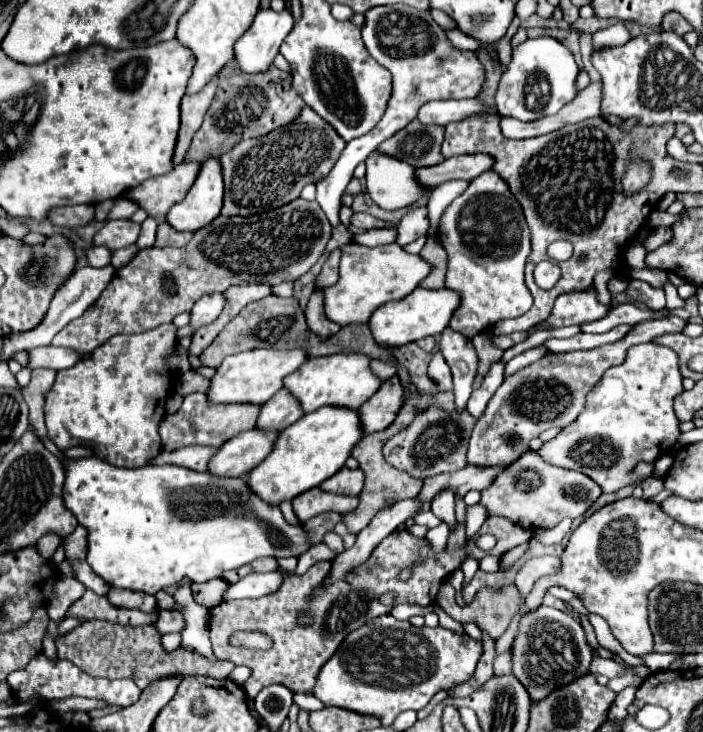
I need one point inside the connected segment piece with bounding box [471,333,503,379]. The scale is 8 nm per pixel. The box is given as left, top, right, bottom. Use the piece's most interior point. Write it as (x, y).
(487, 353)

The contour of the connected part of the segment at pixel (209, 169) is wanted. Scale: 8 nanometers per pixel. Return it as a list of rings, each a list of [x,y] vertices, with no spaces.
[[[208,156],[200,164],[200,172],[178,204],[174,204],[166,220],[176,230],[200,230],[202,226],[210,224],[220,214],[224,196],[224,182],[222,182],[222,166],[218,158]]]

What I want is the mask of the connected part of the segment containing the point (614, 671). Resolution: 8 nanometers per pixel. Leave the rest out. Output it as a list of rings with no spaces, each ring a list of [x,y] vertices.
[[[594,656],[592,662],[590,662],[590,672],[592,674],[602,674],[602,676],[608,676],[608,678],[616,678],[618,674],[622,674],[622,666],[618,666],[614,660],[604,660],[604,658],[598,658]]]

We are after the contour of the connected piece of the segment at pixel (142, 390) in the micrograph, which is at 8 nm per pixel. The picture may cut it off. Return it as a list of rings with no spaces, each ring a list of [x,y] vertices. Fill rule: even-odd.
[[[162,324],[140,334],[116,334],[72,368],[58,370],[56,382],[46,396],[48,438],[64,452],[78,444],[92,444],[94,454],[114,466],[146,466],[160,452],[158,424],[164,416],[166,394],[174,388],[176,374],[168,368],[168,358],[176,346],[176,326]]]

